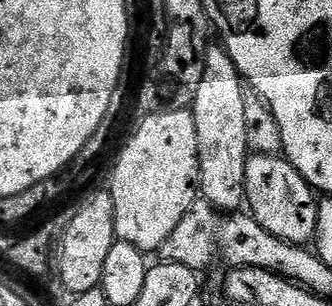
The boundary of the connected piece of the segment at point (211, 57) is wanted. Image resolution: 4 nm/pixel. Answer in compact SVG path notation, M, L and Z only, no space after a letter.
M211 44L206 50L204 79L200 79L192 112L200 163L200 193L216 209L223 211L241 210L246 199L244 171L247 156L251 152L248 143L251 126L246 122L246 93L248 89L238 74L236 63L232 63L221 44Z

